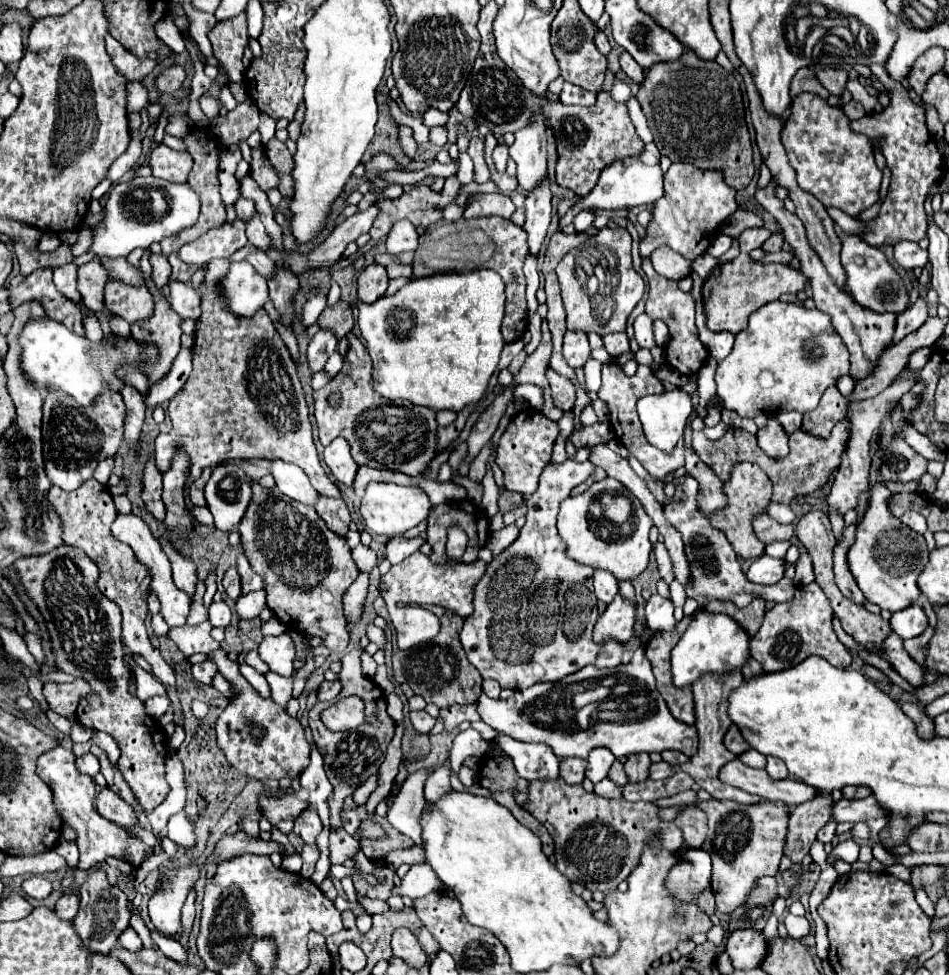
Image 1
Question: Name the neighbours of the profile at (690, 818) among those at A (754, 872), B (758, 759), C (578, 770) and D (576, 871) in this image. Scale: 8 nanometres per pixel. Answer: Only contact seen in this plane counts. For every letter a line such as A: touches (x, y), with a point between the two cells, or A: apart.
A: touches (706, 823)
B: apart
C: apart
D: touches (681, 831)

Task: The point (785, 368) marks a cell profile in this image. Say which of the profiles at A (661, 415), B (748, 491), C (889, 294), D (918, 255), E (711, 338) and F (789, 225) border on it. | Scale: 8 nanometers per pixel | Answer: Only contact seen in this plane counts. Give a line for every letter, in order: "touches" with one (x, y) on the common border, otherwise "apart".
A: apart
B: apart
C: apart
D: apart
E: touches (730, 350)
F: touches (837, 334)

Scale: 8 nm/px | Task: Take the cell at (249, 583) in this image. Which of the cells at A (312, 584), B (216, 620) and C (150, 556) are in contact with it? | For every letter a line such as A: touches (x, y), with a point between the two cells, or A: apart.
A: touches (252, 568)
B: apart
C: apart

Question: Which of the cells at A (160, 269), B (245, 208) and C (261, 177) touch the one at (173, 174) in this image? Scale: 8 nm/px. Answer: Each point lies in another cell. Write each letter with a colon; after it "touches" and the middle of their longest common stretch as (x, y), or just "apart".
A: apart
B: apart
C: apart

